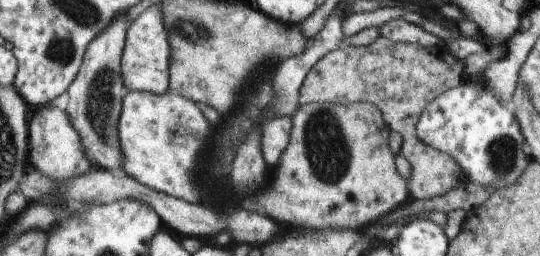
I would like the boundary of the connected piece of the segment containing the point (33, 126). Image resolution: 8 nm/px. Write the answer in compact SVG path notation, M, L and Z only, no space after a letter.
M51 103L44 105L42 109L36 110L29 120L29 152L30 160L32 160L32 152L34 152L34 166L42 174L52 176L56 180L84 174L84 172L90 170L90 166L92 166L92 170L96 168L90 156L84 152L80 134L70 124L68 112L60 110Z

